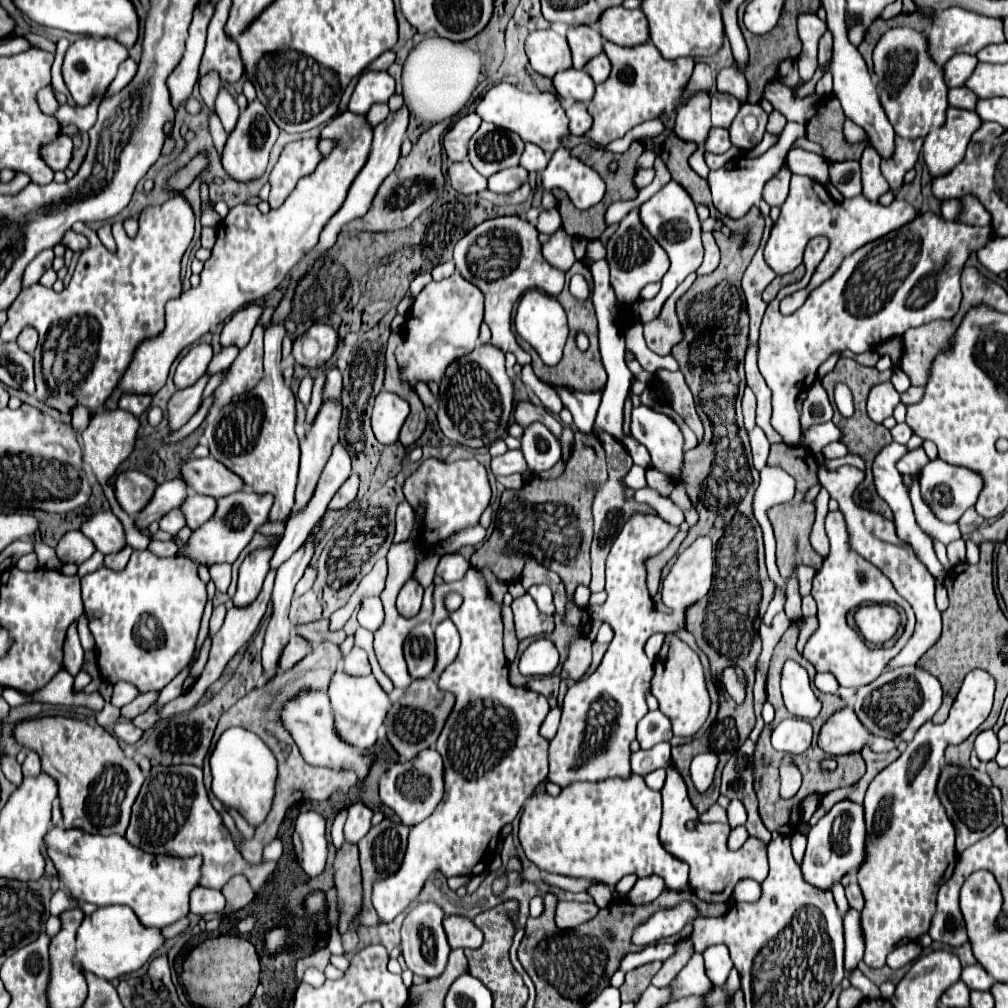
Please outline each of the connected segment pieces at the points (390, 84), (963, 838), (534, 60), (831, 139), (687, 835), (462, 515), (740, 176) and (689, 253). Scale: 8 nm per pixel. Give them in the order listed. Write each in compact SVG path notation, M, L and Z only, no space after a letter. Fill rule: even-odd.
M365 70L351 94L349 110L357 114L367 114L371 104L387 102L393 92L395 92L395 80L389 76L389 72Z
M945 764L939 774L937 782L937 796L955 826L955 852L961 854L967 846L975 844L977 840L989 836L997 826L1001 826L1001 796L987 778L983 770L971 766L953 766ZM991 790L991 792L989 792Z
M533 30L525 40L525 52L535 72L551 78L553 74L571 68L569 44L565 36L549 30Z
M827 98L819 108L819 122L807 122L807 138L817 142L823 148L823 158L827 162L843 162L843 160L859 160L865 148L863 142L849 144L843 134L845 114L841 112L839 102L835 98Z
M675 766L667 768L667 778L665 786L661 788L662 796L662 818L661 830L659 830L659 840L663 848L673 854L675 858L683 860L689 864L689 886L691 890L705 902L727 902L733 894L735 884L741 878L755 878L761 882L767 876L767 856L765 856L765 844L761 844L757 838L749 838L739 850L729 850L725 840L731 832L727 824L703 824L697 818L695 808L691 806L687 798L687 788L677 772ZM693 820L695 828L689 830L687 822Z
M425 460L417 472L413 472L403 486L405 498L411 506L423 498L427 502L425 512L425 530L421 532L421 548L429 550L437 546L447 536L459 532L461 528L473 526L479 522L479 516L489 506L491 486L487 480L487 470L477 460L457 460L457 462L441 462L441 460Z
M787 122L783 134L779 136L779 142L775 146L771 146L765 154L757 156L757 158L747 158L747 156L735 156L729 164L725 164L719 170L711 170L709 172L709 188L713 194L713 204L717 206L717 210L729 218L743 218L751 206L755 206L757 202L761 202L761 188L765 186L765 180L773 178L781 164L785 162L785 156L791 148L791 144L805 136L805 126L799 122Z
M669 182L655 196L651 196L647 202L641 204L641 220L649 228L651 236L665 248L671 260L671 268L661 280L659 294L653 300L640 301L634 306L634 318L645 324L659 316L663 302L681 284L681 280L685 280L685 276L689 276L699 268L703 248L701 248L701 222L697 218L695 204L689 200L689 194L677 182Z

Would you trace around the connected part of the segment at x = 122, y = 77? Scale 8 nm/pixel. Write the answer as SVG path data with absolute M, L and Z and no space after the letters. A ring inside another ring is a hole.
M127 58L127 60L119 66L117 78L115 78L115 80L113 80L113 84L109 86L109 94L119 92L121 88L125 88L125 84L129 84L129 80L135 76L135 72L137 72L137 64L133 62L133 58Z

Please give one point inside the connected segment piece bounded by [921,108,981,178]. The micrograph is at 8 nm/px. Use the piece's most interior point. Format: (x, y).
(943, 149)

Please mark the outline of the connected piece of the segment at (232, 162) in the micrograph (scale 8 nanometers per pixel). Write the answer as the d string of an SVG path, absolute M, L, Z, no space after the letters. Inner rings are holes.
M259 100L249 102L247 108L239 114L237 126L231 130L227 144L223 148L223 166L225 166L227 174L239 182L249 182L249 180L259 178L267 168L269 152L271 152L277 136L279 136L279 128L271 120L265 106Z

